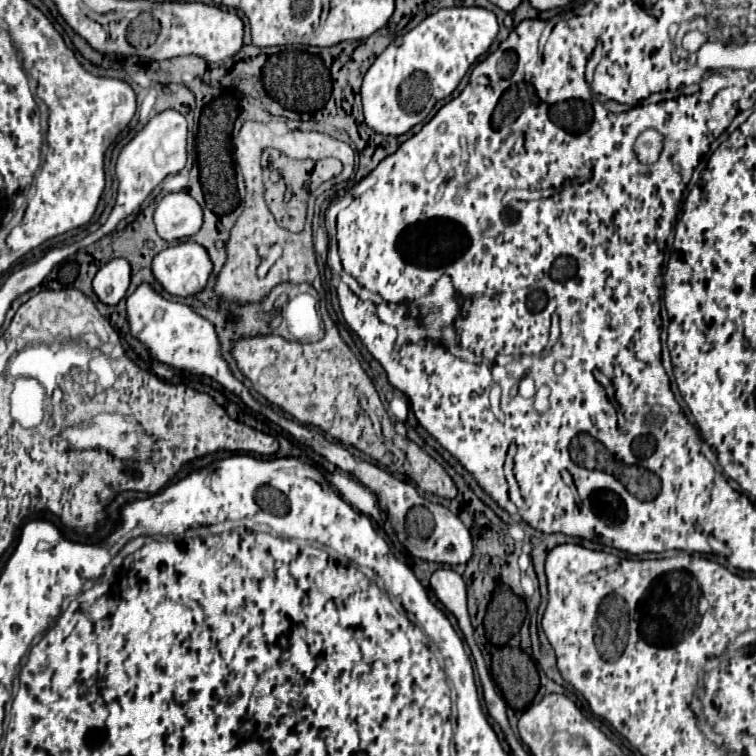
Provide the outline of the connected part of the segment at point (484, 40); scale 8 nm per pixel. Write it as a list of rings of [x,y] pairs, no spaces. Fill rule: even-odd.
[[[477,6],[441,8],[391,42],[363,76],[365,122],[379,134],[401,136],[423,122],[429,110],[455,92],[471,64],[483,56],[499,30],[497,16]]]

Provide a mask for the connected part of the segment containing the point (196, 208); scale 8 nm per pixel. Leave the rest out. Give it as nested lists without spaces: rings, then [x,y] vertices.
[[[187,192],[167,194],[155,208],[157,234],[167,242],[193,236],[203,224],[203,212],[197,200]]]

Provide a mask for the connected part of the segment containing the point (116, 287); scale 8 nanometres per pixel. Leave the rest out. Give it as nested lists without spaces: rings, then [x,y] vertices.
[[[113,258],[93,278],[93,290],[103,304],[115,306],[127,292],[131,266],[125,258]]]

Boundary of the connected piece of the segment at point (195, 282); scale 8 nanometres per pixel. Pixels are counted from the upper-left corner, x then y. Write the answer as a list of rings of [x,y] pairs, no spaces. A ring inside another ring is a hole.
[[[181,242],[161,250],[151,264],[157,282],[173,296],[193,296],[203,290],[209,274],[211,260],[207,250],[195,242]]]

